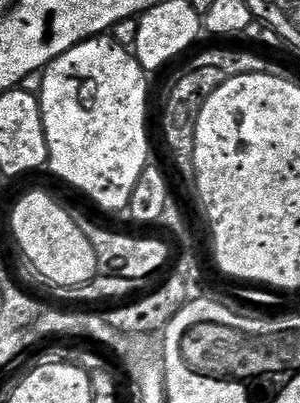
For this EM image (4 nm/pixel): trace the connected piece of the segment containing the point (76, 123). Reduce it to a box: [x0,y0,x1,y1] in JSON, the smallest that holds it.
[39,35,151,213]

